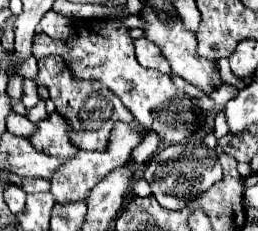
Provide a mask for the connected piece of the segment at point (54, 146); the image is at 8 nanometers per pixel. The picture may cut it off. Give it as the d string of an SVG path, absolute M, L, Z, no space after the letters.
M57 111L47 119L37 123L39 131L31 137L41 151L49 151L49 155L57 155L65 161L73 159L81 149L71 141L71 123L67 117L59 115Z

